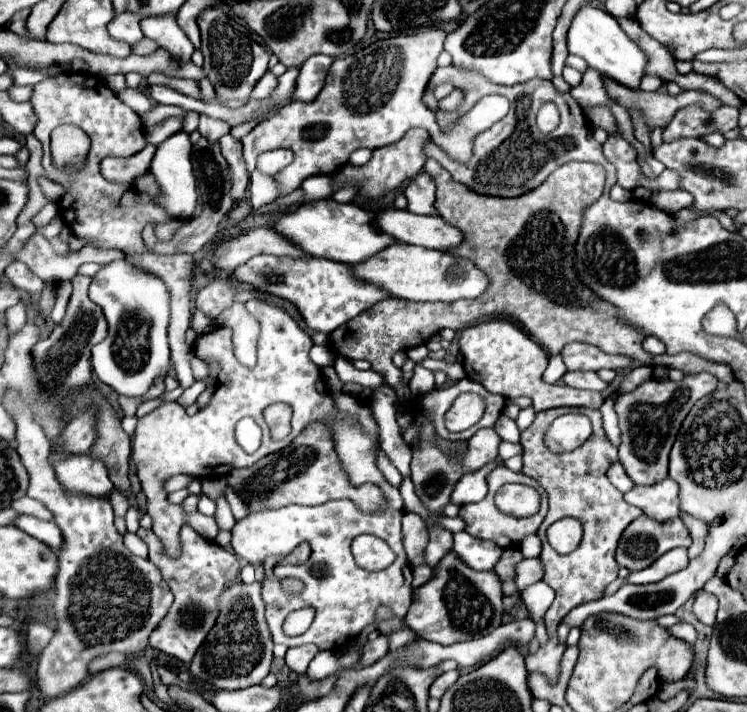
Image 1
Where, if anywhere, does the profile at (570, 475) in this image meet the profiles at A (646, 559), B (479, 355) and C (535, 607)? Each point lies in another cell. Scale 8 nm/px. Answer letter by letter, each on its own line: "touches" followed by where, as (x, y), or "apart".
A: touches (620, 538)
B: touches (568, 405)
C: touches (548, 608)

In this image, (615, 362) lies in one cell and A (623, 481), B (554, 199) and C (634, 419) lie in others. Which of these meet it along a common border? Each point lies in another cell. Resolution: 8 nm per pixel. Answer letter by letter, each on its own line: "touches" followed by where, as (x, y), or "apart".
A: apart
B: touches (599, 348)
C: apart

